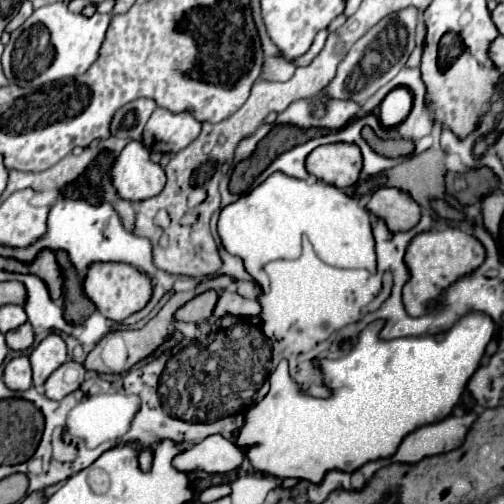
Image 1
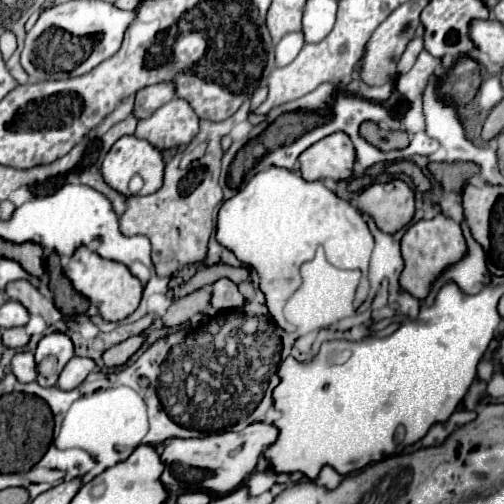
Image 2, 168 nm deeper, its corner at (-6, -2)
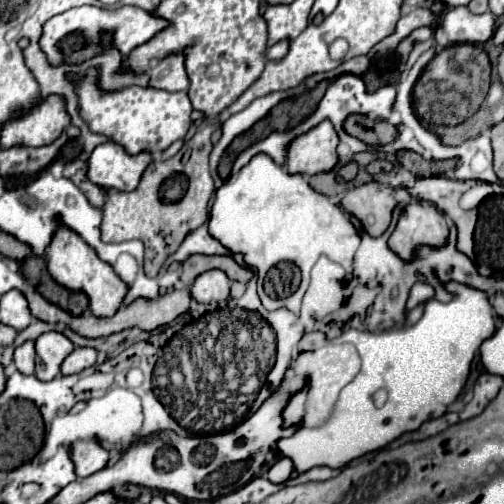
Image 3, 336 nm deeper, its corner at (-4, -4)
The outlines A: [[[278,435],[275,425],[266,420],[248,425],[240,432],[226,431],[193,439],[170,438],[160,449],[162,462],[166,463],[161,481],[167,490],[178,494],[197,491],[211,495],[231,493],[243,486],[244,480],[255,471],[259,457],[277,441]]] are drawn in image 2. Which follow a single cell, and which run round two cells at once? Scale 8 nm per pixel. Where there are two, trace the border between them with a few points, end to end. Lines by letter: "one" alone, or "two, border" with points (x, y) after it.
A: one

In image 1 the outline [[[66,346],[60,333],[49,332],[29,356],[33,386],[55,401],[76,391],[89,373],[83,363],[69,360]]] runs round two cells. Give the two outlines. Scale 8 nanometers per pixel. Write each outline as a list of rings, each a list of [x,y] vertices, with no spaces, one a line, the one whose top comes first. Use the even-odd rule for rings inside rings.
[[[49,332],[38,347],[30,353],[29,360],[33,371],[33,386],[41,389],[46,380],[60,365],[69,360],[66,342],[60,333]]]
[[[68,360],[48,377],[42,390],[46,397],[55,401],[62,400],[82,385],[88,373],[83,363]]]

